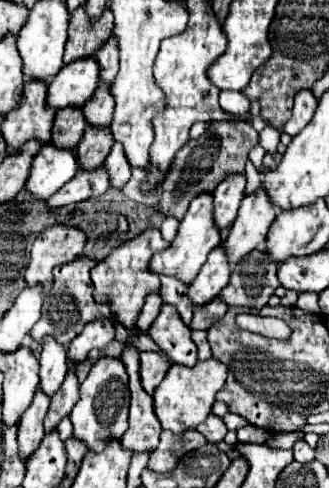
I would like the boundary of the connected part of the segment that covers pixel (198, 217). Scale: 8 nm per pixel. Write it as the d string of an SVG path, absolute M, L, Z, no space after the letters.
M204 192L200 196L196 196L184 216L184 220L180 222L180 228L178 228L178 234L174 238L174 242L158 252L156 256L152 256L150 264L148 264L148 270L150 272L156 272L156 274L166 274L166 276L176 276L182 284L188 284L198 276L202 264L206 262L208 254L222 242L220 240L220 232L218 228L214 226L214 218L212 218L212 194Z

